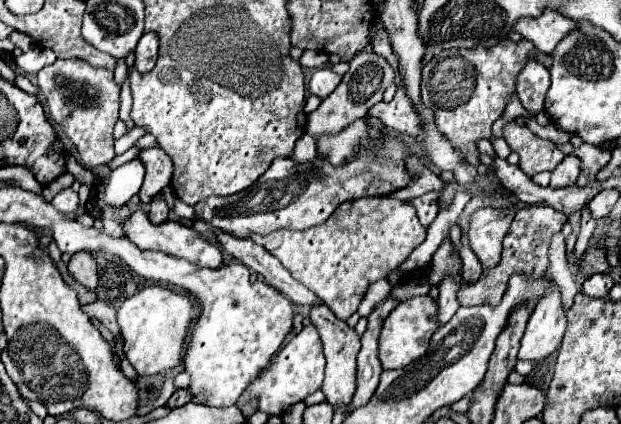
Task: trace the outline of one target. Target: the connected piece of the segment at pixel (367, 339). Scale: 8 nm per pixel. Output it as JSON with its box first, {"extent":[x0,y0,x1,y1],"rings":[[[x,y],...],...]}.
{"extent":[353,298,397,408],"rings":[[[385,298],[377,304],[373,314],[369,316],[369,324],[365,334],[361,336],[361,352],[357,356],[357,392],[353,396],[353,408],[359,408],[367,404],[377,390],[379,376],[383,372],[377,350],[379,350],[379,332],[383,326],[383,320],[389,316],[389,312],[397,306],[397,300]]]}

